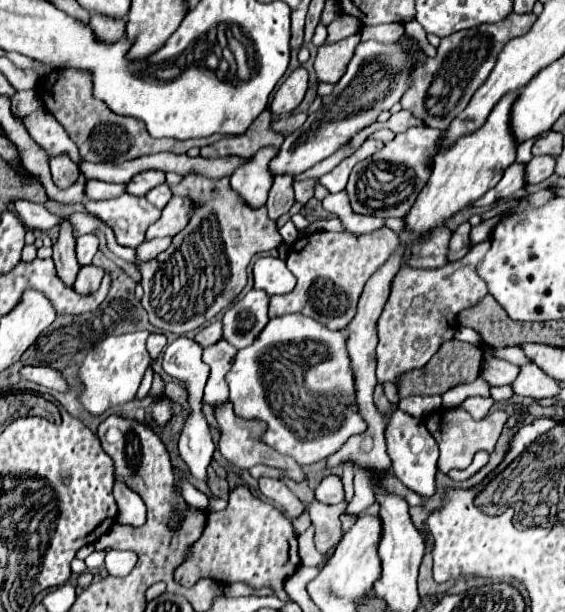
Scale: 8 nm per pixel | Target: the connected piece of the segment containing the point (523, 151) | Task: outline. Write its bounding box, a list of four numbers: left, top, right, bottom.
[516,140,534,164]

